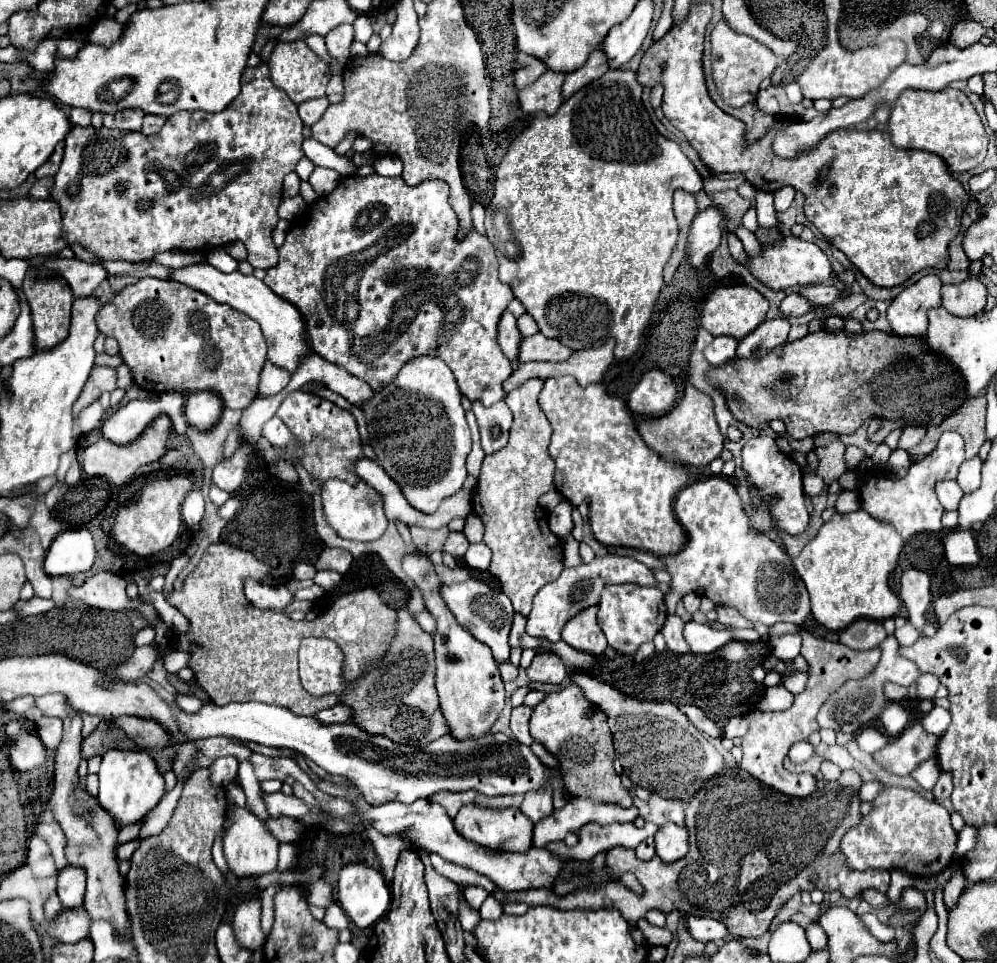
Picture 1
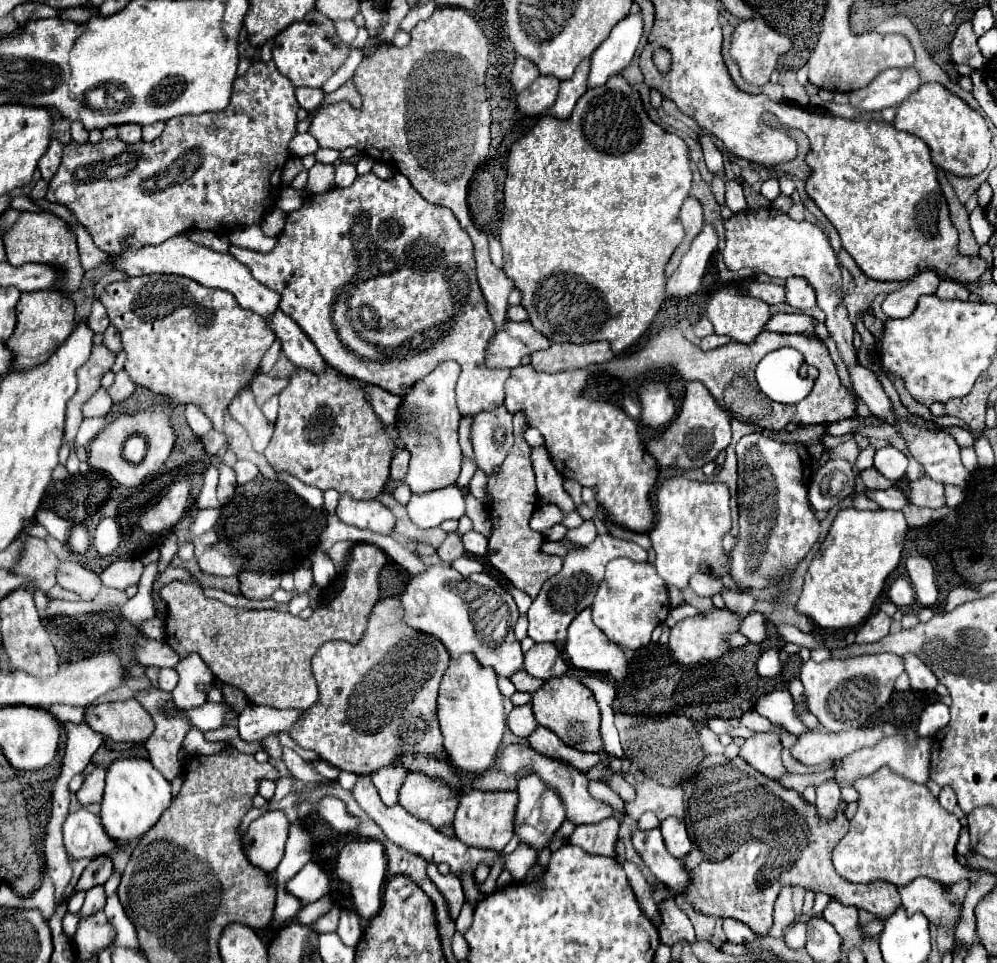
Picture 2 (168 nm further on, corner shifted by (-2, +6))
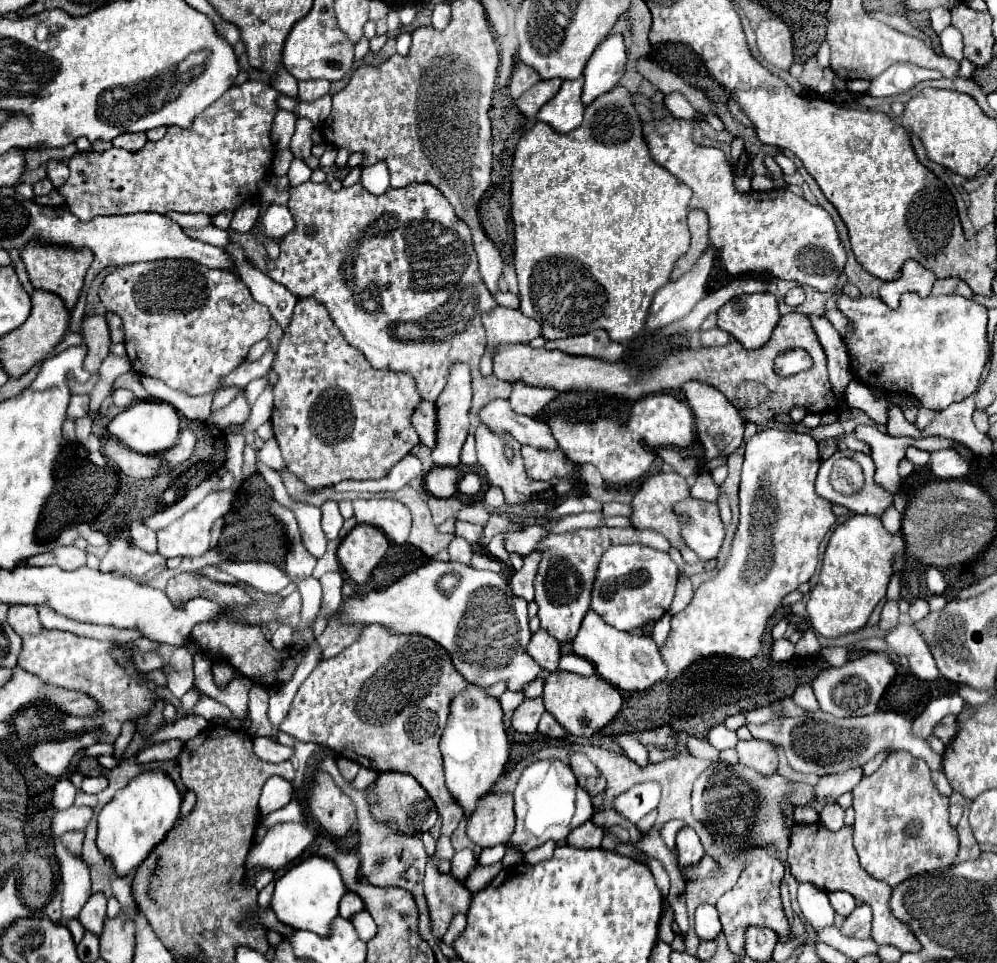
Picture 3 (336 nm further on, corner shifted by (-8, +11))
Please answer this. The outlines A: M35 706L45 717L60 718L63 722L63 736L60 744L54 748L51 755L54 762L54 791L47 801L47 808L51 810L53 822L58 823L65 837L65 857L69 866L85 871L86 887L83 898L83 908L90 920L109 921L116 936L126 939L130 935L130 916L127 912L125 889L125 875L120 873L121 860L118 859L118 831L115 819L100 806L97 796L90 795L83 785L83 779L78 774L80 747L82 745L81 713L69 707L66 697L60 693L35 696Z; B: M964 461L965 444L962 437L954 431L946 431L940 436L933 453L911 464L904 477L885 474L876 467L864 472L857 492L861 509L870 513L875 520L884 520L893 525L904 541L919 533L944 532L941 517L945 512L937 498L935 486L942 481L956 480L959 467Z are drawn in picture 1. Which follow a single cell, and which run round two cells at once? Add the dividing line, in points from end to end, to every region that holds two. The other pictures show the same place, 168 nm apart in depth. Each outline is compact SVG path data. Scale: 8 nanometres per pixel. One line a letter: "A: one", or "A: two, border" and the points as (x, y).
A: one
B: one

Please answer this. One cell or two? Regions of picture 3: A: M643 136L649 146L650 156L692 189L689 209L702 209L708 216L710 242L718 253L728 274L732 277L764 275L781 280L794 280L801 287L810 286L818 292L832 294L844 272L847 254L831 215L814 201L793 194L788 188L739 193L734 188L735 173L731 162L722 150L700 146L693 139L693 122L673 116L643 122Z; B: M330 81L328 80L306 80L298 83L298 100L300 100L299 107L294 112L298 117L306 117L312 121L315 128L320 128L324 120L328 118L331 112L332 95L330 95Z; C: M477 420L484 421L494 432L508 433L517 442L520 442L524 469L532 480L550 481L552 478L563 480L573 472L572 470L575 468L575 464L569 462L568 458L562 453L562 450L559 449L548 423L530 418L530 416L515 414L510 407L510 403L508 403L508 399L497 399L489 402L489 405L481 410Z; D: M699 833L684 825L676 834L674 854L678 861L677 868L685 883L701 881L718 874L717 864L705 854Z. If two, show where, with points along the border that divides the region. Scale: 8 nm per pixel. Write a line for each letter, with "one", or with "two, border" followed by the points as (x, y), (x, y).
A: one
B: two, border (328, 93), (310, 102), (300, 101)
C: two, border (521, 445), (531, 445), (546, 452), (558, 449)
D: two, border (704, 853), (698, 861), (691, 865), (678, 865)

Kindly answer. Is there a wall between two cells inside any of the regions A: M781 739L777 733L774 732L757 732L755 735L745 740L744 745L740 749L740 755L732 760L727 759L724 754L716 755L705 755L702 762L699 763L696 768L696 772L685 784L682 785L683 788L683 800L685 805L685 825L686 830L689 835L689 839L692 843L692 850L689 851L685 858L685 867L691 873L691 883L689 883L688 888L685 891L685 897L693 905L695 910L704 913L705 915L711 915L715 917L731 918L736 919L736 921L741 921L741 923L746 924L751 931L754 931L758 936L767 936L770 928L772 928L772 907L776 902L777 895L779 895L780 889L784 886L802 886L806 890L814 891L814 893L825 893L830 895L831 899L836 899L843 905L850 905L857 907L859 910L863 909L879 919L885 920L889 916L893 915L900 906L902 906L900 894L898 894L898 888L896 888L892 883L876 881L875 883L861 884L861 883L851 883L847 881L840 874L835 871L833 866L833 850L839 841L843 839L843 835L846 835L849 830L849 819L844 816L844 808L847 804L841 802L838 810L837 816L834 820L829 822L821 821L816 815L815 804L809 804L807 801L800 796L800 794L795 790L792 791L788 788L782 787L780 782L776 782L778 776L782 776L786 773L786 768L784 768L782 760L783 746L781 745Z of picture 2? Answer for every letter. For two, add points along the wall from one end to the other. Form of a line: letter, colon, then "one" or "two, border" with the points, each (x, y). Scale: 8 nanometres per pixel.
A: two, border (739, 757), (743, 758), (765, 776), (774, 779)

